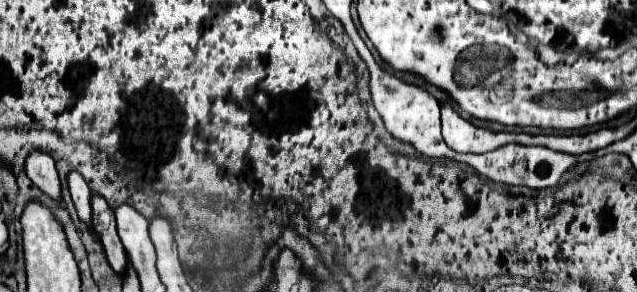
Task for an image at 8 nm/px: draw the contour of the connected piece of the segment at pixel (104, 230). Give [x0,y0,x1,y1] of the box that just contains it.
[90,194,128,274]

